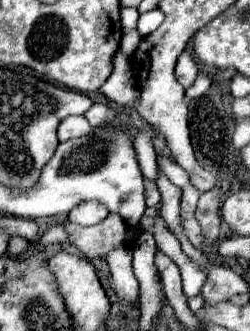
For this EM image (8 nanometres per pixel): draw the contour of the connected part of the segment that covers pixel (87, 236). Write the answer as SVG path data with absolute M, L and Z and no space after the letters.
M111 212L103 220L103 224L97 224L97 226L85 228L67 220L63 222L63 228L69 234L69 242L75 244L83 252L83 256L87 256L89 260L93 258L105 260L111 250L125 246L127 224L115 212Z

